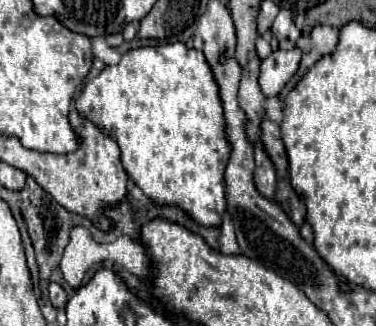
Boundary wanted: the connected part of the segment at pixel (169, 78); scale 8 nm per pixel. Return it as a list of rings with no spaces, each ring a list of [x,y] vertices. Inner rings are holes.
[[[184,43],[130,49],[122,55],[120,63],[108,65],[98,77],[86,83],[76,107],[106,135],[112,135],[118,141],[122,165],[146,197],[160,205],[178,205],[204,227],[222,225],[222,215],[226,213],[224,169],[232,147],[226,139],[226,119],[218,83],[202,51],[190,49]]]

